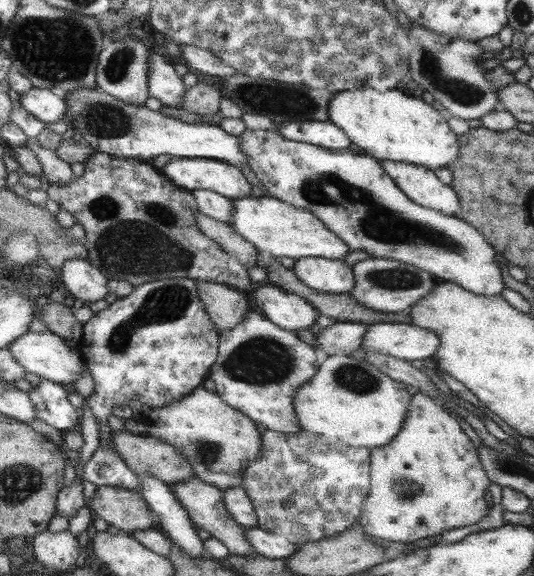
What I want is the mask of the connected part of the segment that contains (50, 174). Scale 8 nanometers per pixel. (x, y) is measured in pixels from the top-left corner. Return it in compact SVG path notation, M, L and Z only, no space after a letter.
M29 138L26 146L31 148L37 154L37 158L41 160L44 166L43 175L50 184L70 185L70 182L75 178L71 164L61 159L57 155L57 151L41 146L36 138Z

